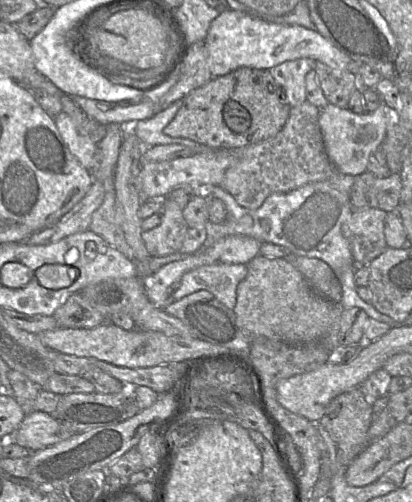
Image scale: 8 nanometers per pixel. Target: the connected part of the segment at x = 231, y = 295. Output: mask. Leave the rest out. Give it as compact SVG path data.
M223 264L201 266L185 273L179 287L173 294L173 300L180 300L200 290L207 290L217 300L230 309L237 301L237 287L247 275L244 264Z

